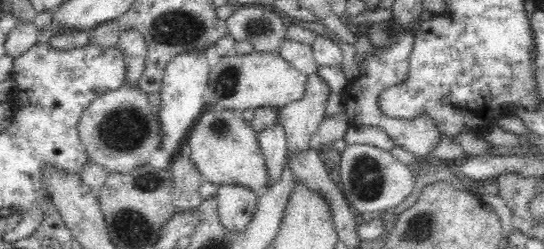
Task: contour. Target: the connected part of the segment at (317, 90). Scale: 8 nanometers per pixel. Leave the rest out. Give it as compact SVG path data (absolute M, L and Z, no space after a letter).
M316 73L307 77L306 93L302 99L280 108L280 122L286 130L287 155L300 153L310 147L310 139L324 119L329 85Z

